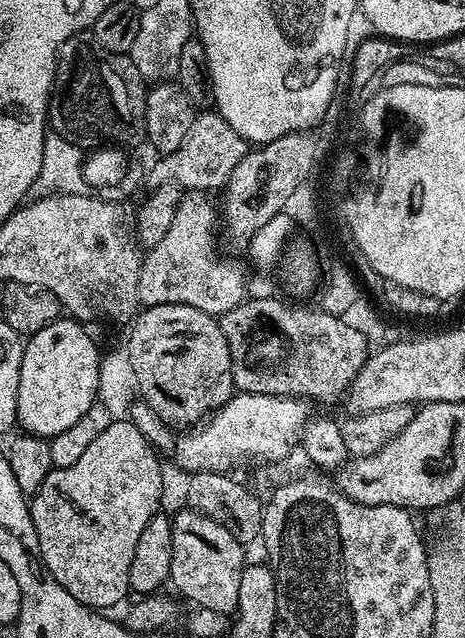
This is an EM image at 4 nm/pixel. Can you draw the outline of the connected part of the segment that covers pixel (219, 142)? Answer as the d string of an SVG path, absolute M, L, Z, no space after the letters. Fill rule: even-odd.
M209 110L203 115L202 112L195 114L192 129L188 129L188 137L184 145L180 145L180 149L155 158L154 168L150 171L154 187L175 183L179 189L210 193L213 192L213 187L224 187L232 169L240 165L248 150L246 139L240 137L240 133L236 133L236 129L232 129L232 125L228 125L228 121L224 121L217 110Z

